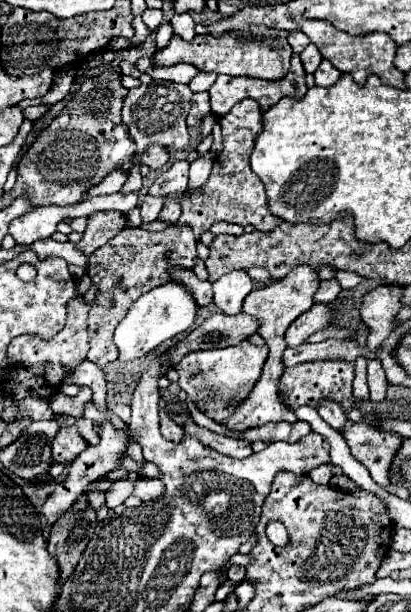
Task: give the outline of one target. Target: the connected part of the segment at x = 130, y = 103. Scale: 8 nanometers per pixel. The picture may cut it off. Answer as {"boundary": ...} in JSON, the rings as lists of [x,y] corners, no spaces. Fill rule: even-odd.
{"boundary":[[[150,82],[128,92],[122,104],[122,122],[128,128],[132,140],[136,142],[138,154],[142,154],[144,148],[152,142],[174,150],[184,150],[188,146],[190,136],[186,128],[186,116],[190,108],[190,98],[190,88],[176,82]]]}

